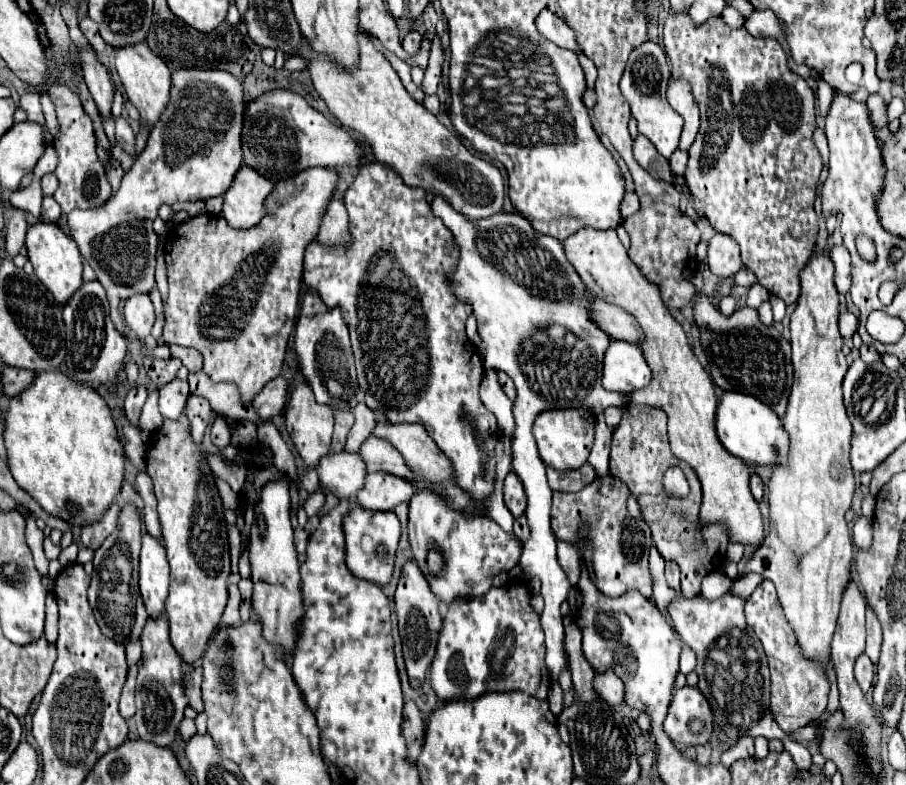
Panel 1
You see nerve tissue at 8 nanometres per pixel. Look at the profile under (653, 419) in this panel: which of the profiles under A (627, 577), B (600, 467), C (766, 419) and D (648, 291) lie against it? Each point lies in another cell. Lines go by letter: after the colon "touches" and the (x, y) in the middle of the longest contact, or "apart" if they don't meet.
A: touches (621, 482)
B: touches (609, 451)
C: apart
D: touches (667, 435)

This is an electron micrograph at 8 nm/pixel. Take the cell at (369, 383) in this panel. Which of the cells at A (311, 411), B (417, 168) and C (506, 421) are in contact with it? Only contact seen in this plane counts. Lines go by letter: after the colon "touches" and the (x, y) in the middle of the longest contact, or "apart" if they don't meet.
A: apart
B: touches (401, 176)
C: touches (486, 406)

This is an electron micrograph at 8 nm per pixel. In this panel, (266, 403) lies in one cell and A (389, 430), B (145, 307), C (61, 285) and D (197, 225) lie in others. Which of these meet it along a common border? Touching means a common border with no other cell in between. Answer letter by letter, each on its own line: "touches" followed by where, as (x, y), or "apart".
A: apart
B: apart
C: apart
D: touches (264, 386)

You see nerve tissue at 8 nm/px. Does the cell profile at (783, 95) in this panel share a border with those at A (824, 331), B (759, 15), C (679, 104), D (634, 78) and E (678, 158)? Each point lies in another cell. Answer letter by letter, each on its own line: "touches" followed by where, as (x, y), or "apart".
A: touches (800, 276)
B: touches (760, 36)
C: touches (695, 102)
D: touches (666, 57)
E: touches (686, 164)

